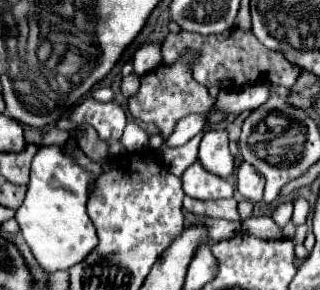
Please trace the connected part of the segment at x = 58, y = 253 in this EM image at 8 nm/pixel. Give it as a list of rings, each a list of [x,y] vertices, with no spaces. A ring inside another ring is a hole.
[[[42,147],[32,159],[30,183],[22,207],[16,211],[20,231],[44,271],[66,271],[82,263],[98,245],[96,229],[86,213],[88,185],[96,179],[76,161],[62,153],[62,147]]]

